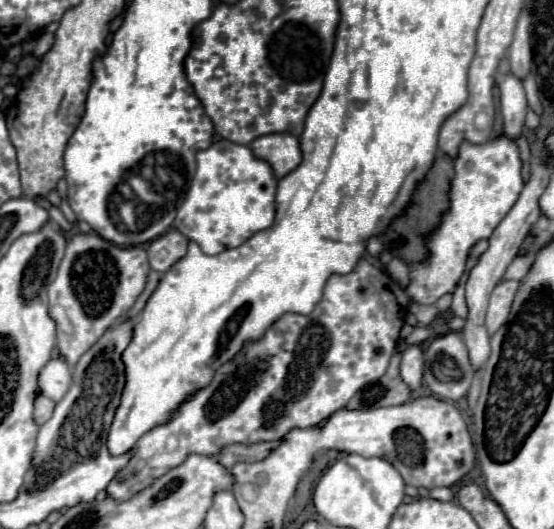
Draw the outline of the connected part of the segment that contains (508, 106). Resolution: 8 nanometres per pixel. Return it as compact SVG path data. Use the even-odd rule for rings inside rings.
M507 75L499 83L501 89L501 113L505 119L505 135L511 139L519 139L525 123L525 113L527 113L527 99L523 85L517 77Z

